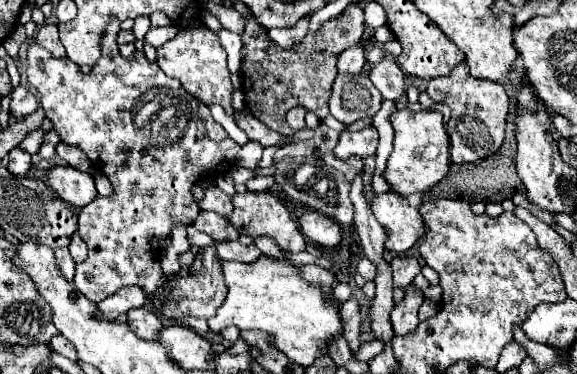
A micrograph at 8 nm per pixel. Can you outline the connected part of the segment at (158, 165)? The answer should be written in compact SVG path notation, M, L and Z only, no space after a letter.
M113 16L105 28L105 36L101 38L101 58L89 74L83 74L69 58L53 58L51 52L39 44L31 44L27 54L29 86L41 96L45 116L53 122L53 128L63 142L81 148L96 165L99 158L99 170L113 186L111 196L97 196L79 212L79 234L87 242L89 256L85 262L77 264L73 282L75 288L93 302L101 302L125 286L141 286L147 294L155 292L162 282L163 272L157 250L147 250L147 242L153 248L159 248L159 242L167 238L175 226L193 224L199 214L199 206L191 188L201 174L229 170L241 148L229 138L223 126L213 120L209 108L189 96L189 92L181 88L179 80L165 76L157 62L149 62L143 52L123 58L117 48L119 30L121 22Z

